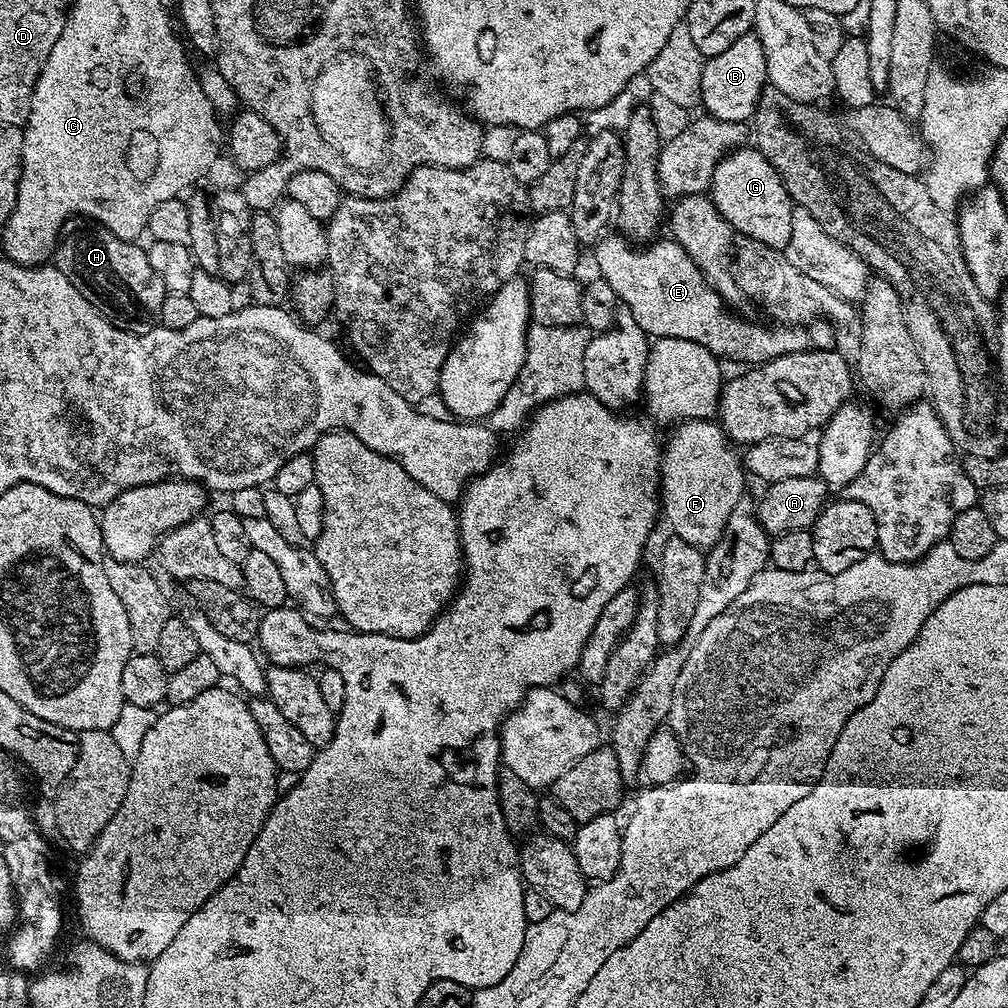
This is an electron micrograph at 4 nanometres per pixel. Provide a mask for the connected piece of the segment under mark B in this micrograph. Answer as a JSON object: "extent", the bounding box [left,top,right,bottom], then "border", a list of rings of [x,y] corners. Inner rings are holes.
{"extent":[700,31,768,124],"border":[[[755,31],[747,32],[738,42],[733,42],[722,54],[707,57],[702,70],[702,94],[700,104],[707,115],[739,124],[751,121],[756,112],[756,103],[763,94],[768,71],[764,65],[762,42]]]}

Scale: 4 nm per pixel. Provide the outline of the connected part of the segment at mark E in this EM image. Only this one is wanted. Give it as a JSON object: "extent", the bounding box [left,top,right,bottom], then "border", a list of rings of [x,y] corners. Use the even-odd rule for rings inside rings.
{"extent":[594,234,836,366],"border":[[[619,234],[604,238],[594,248],[599,275],[610,282],[619,303],[649,338],[686,338],[698,342],[698,346],[706,346],[717,358],[729,356],[732,360],[745,360],[748,366],[765,364],[782,354],[809,351],[810,345],[816,350],[828,350],[835,345],[832,344],[836,340],[833,325],[824,318],[812,321],[807,327],[767,328],[728,312],[725,297],[704,277],[694,258],[671,238],[657,239],[639,250],[634,250]],[[808,340],[812,344],[808,344]]]}

